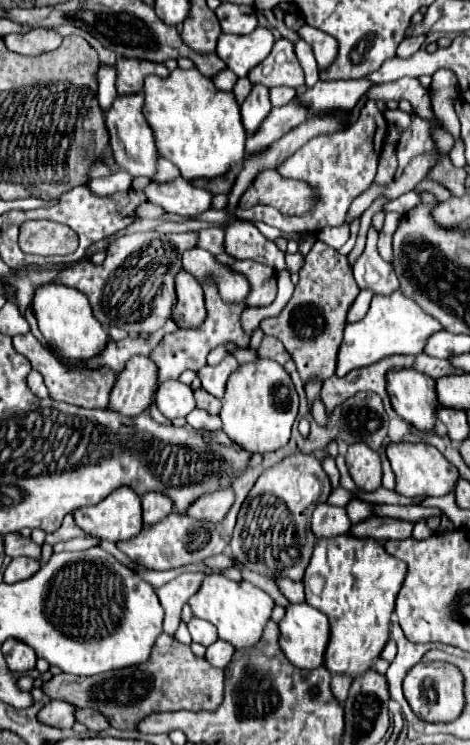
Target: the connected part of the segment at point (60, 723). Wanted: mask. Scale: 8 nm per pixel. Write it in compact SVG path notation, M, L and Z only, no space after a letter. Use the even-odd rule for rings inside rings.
M57 699L49 701L39 713L39 721L59 729L71 729L75 723L75 707L71 703L57 701Z

